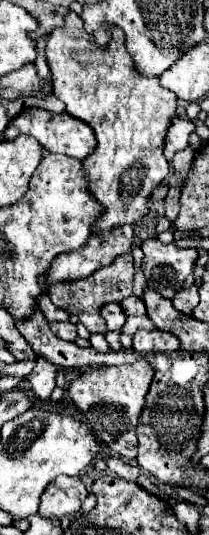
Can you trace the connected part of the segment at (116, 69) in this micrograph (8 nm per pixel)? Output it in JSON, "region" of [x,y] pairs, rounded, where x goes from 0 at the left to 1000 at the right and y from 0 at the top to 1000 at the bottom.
{"region":[[[325,37],[316,49],[258,56],[230,67],[220,112],[249,131],[258,179],[316,194],[316,209],[335,217],[402,224],[450,243],[469,262],[459,280],[402,299],[402,318],[431,333],[421,351],[507,389],[488,407],[440,422],[440,434],[526,430],[584,419],[660,422],[679,404],[699,400],[699,370],[813,325],[813,307],[785,295],[785,262],[823,232],[823,221],[842,217],[842,176],[785,168],[746,142],[708,146],[651,131],[593,86],[593,60],[545,49],[526,79],[507,86],[469,86],[440,64],[421,64],[392,49],[354,49],[354,37]]]}

